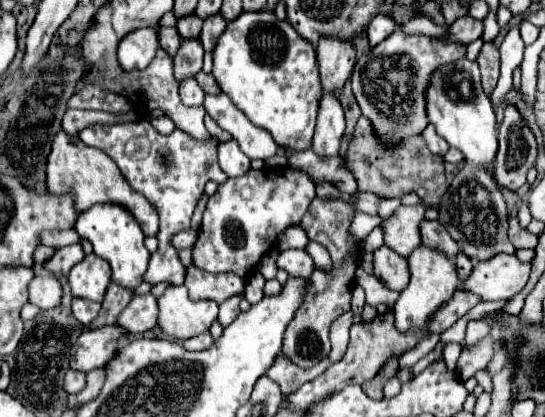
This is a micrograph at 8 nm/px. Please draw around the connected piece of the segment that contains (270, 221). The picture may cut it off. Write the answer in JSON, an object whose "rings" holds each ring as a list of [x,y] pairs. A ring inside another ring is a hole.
{"rings":[[[291,167],[249,169],[245,177],[227,179],[207,201],[199,239],[193,245],[193,263],[209,273],[233,271],[239,277],[247,277],[273,247],[277,235],[301,223],[313,199],[315,185],[311,177]]]}

